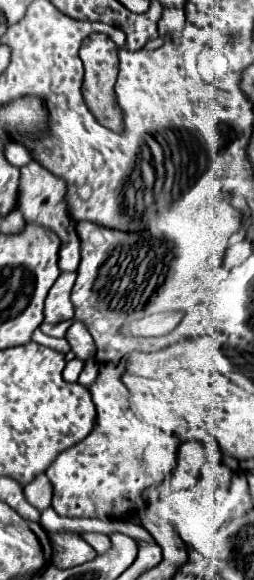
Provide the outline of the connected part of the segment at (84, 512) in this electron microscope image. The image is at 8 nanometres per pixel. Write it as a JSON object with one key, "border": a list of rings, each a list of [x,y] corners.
{"border":[[[107,363],[100,366],[100,375],[98,375],[96,383],[90,387],[90,393],[92,393],[92,399],[94,399],[96,411],[98,411],[96,425],[94,425],[92,433],[86,439],[82,439],[80,443],[62,451],[46,471],[46,475],[54,487],[52,507],[58,515],[66,515],[70,518],[98,519],[108,516],[112,516],[112,519],[126,519],[126,517],[134,515],[136,509],[141,508],[142,526],[164,550],[166,548],[166,535],[152,535],[152,531],[156,527],[166,527],[166,515],[162,515],[162,510],[148,510],[147,504],[140,499],[140,493],[146,487],[162,481],[166,477],[166,473],[174,467],[176,449],[178,449],[180,441],[176,439],[176,435],[172,435],[171,431],[164,433],[162,429],[156,427],[156,432],[153,433],[152,427],[148,429],[146,421],[136,419],[136,415],[128,407],[128,389],[121,381],[121,375],[124,371],[124,365],[120,363]]]}

